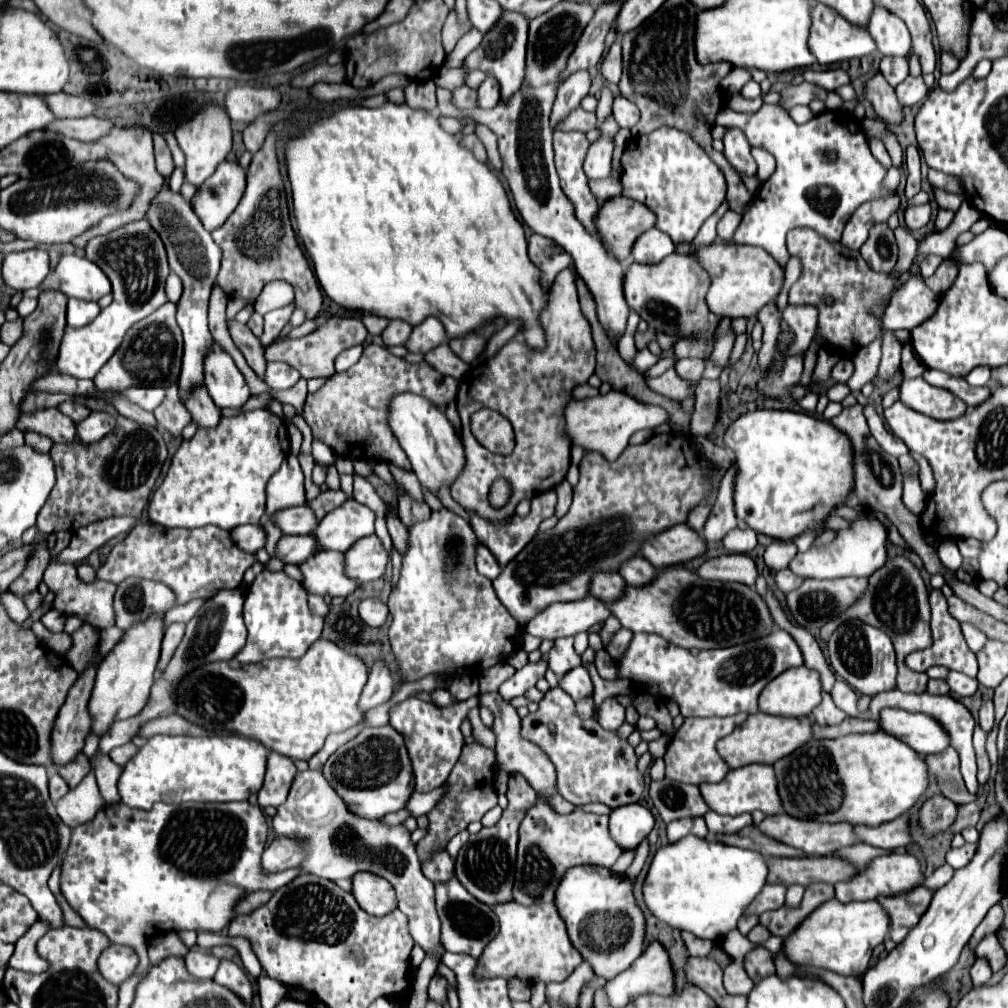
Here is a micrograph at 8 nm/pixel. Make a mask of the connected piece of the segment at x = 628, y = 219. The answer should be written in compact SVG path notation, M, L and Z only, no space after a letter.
M615 196L601 204L595 216L595 232L615 260L625 262L631 256L631 244L645 230L653 228L655 214L637 200Z

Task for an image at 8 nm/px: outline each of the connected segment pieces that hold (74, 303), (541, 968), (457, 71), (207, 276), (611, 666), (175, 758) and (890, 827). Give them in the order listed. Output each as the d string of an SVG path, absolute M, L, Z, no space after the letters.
M69 298L69 306L67 306L67 324L69 326L85 326L91 320L95 320L95 316L101 312L97 302L87 302L87 300L77 300L77 298Z
M501 902L493 906L493 912L499 918L499 932L477 958L475 978L521 978L531 986L537 982L563 982L583 962L579 950L573 944L569 946L565 922L553 904L523 906L517 902Z
M443 66L437 76L435 76L435 84L441 86L441 88L449 88L449 90L455 90L459 86L465 84L465 76L467 76L467 68L447 68Z
M167 180L151 200L147 210L147 220L151 228L159 232L159 238L163 240L169 256L169 266L183 282L183 296L177 304L177 322L185 338L185 354L183 354L183 368L179 376L179 388L181 392L189 392L191 388L203 382L203 358L205 358L207 346L213 340L207 328L207 304L219 272L221 252L219 252L219 246L213 242L211 234L203 228L197 214L193 212L191 204L181 196L181 192L173 192Z
M599 650L595 654L595 666L597 666L597 672L599 672L601 678L605 678L605 680L617 680L615 662L613 662L613 658L605 650Z
M155 736L127 762L119 778L121 802L149 810L155 802L241 802L259 792L265 776L267 748L251 738L229 736Z
M899 816L891 822L883 822L877 828L867 828L867 826L857 826L853 828L857 840L875 846L875 848L883 848L883 850L895 850L895 848L903 848L911 842L907 824L905 824L905 816Z

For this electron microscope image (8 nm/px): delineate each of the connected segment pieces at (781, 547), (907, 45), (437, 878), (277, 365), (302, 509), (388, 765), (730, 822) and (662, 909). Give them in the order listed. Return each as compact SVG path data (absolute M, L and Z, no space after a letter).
M773 540L765 550L765 564L771 570L783 570L789 566L789 562L795 558L797 548L793 542L781 542Z
M875 8L871 22L869 22L869 34L875 40L877 50L883 56L907 56L911 54L911 34L903 20L899 20L895 14Z
M443 850L435 856L431 856L431 860L427 860L423 864L423 874L433 882L433 884L445 884L447 880L451 880L455 876L455 864L453 858Z
M267 362L267 372L265 372L265 384L269 388L275 390L287 390L291 386L295 386L295 382L299 380L299 372L295 368L291 368L289 364L283 362Z
M295 506L295 508L285 508L275 512L275 520L273 520L283 534L311 534L315 528L315 522L319 524L319 520L315 518L315 514L311 514L311 508L307 506Z
M391 726L365 728L353 740L339 746L325 762L323 776L343 798L347 808L363 818L383 818L389 812L397 812L413 794L411 760L403 736Z
M707 812L705 816L707 828L709 828L709 836L715 834L735 834L739 830L743 830L745 826L751 826L751 814L739 814L739 816L721 816L717 812Z
M687 836L655 852L645 884L643 884L643 900L649 912L657 920L669 924L671 928L693 932L697 938L721 940L723 936L727 936L731 928L737 928L743 908L761 892L761 888L765 886L765 880L767 880L767 862L765 862L765 856L761 856L759 852L721 844L717 840Z

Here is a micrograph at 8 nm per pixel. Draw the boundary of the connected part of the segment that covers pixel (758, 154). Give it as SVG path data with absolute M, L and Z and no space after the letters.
M751 148L751 154L753 154L753 158L755 158L757 166L759 166L757 168L757 178L761 182L765 182L767 176L771 176L775 172L775 158L769 152L761 150L761 148Z

